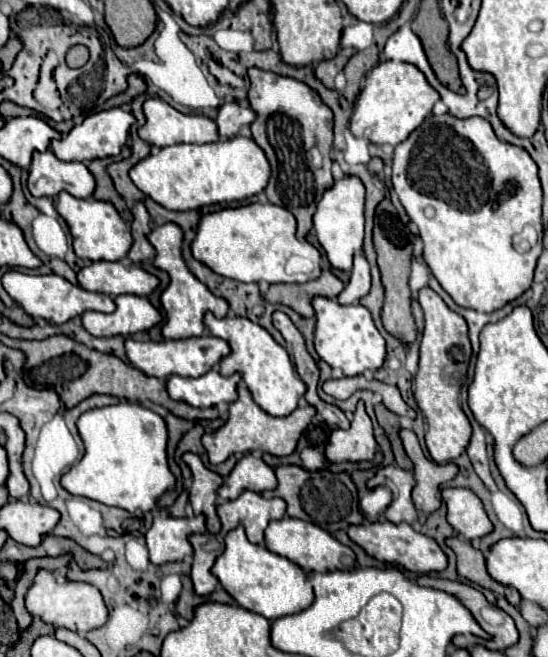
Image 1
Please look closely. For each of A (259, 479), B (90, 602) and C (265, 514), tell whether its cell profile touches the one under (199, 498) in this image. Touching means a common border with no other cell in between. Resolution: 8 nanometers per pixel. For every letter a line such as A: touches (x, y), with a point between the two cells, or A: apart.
A: touches (219, 490)
B: apart
C: touches (218, 517)

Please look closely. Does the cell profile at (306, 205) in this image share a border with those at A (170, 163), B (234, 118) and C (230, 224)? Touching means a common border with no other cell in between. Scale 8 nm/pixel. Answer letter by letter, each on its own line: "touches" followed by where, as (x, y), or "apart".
A: touches (267, 160)
B: touches (253, 112)
C: touches (291, 214)

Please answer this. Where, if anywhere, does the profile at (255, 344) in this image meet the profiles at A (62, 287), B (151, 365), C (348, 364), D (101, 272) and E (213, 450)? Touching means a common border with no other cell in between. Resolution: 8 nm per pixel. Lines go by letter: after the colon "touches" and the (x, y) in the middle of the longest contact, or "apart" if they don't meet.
A: apart
B: touches (225, 342)
C: apart
D: apart
E: touches (262, 407)

